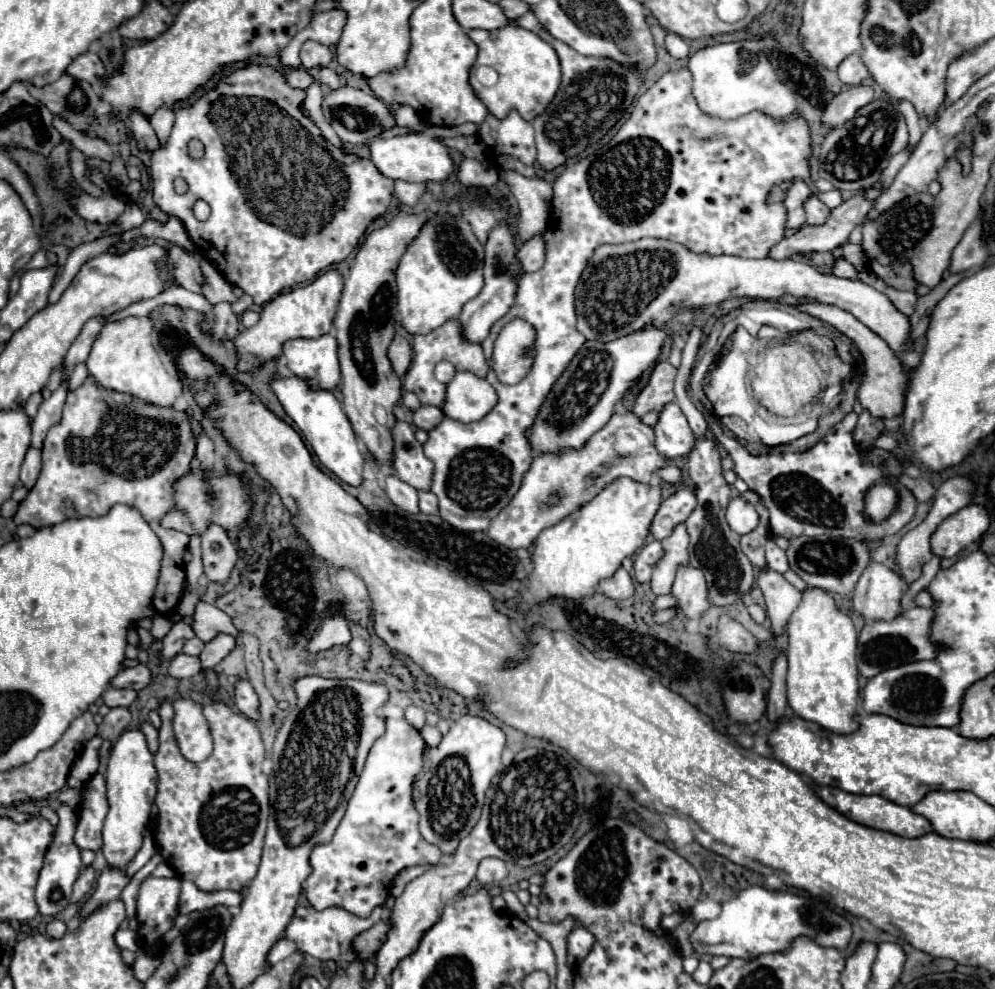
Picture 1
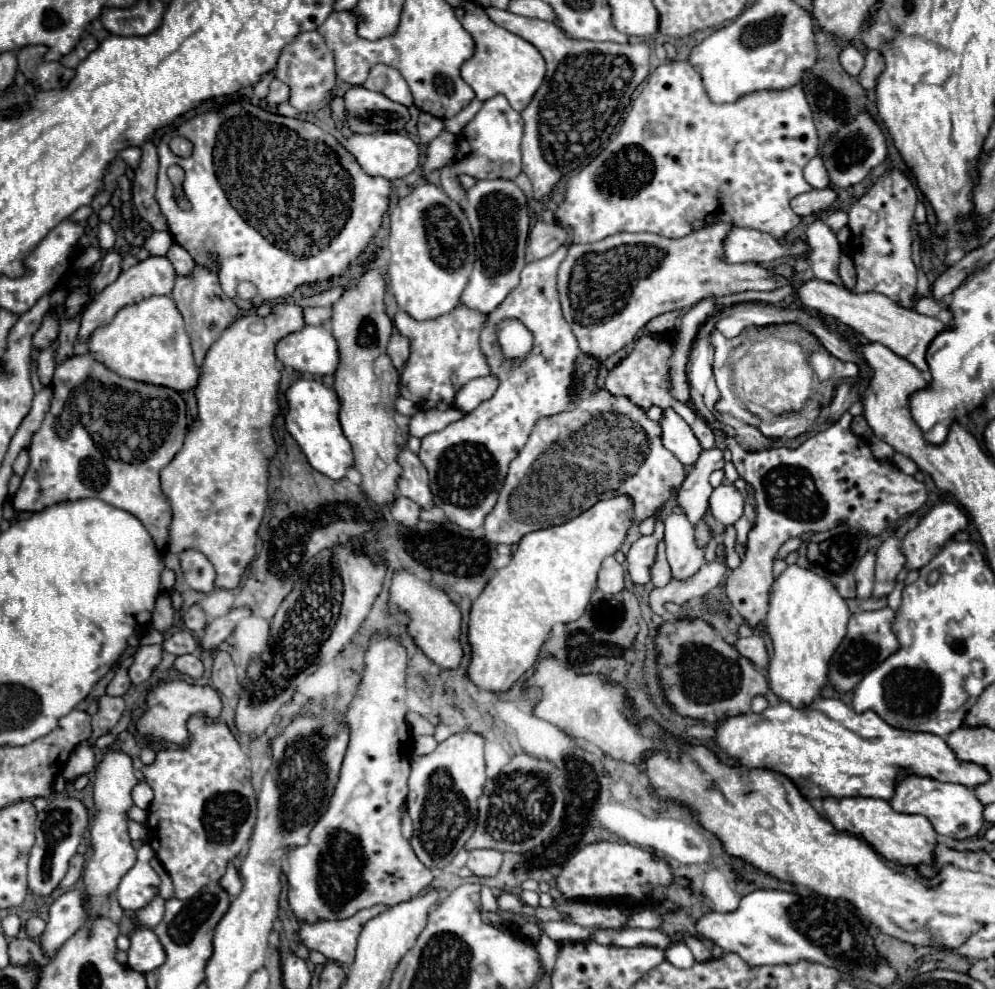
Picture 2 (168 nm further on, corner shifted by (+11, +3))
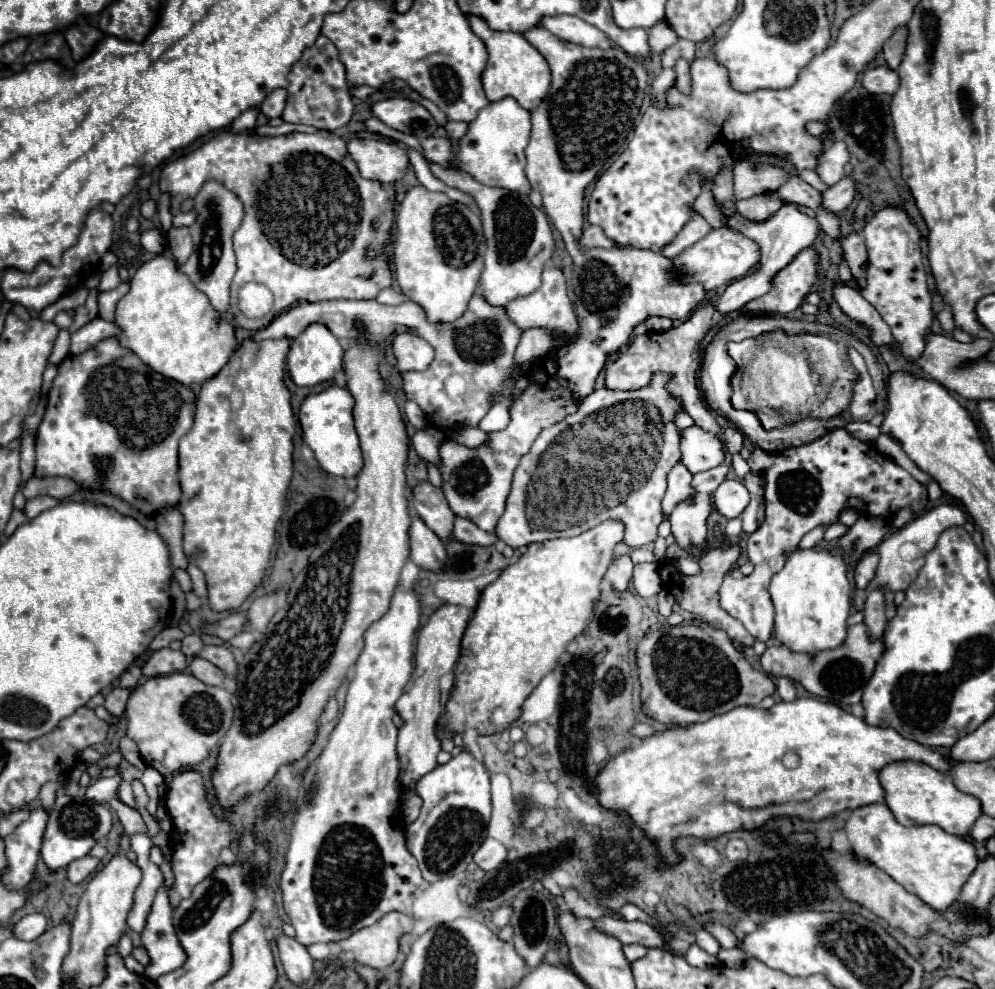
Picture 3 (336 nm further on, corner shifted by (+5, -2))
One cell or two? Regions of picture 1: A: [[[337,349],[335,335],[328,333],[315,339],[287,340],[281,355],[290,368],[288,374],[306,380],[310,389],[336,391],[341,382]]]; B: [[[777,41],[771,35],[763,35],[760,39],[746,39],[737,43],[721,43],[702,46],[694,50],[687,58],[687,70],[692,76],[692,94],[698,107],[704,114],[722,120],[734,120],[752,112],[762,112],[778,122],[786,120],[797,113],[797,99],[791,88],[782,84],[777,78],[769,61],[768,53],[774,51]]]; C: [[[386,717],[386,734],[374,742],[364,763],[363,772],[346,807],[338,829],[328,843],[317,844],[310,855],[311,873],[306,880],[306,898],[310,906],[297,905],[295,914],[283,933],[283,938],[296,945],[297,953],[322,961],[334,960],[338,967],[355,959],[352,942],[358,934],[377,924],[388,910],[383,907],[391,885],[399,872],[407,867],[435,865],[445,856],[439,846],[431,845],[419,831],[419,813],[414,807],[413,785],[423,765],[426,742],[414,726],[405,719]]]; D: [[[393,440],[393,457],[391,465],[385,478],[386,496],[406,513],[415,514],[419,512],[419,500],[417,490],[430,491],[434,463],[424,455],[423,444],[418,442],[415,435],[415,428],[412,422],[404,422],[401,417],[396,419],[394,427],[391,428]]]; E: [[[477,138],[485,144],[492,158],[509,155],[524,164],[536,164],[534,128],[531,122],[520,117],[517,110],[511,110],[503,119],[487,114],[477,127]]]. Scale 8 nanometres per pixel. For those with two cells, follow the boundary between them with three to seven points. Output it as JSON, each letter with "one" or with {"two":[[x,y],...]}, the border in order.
{"A":"one","B":"one","C":{"two":[[310,905],[319,910],[337,906],[361,917],[382,905]]},"D":{"two":[[389,472],[393,472],[403,481],[417,489]]},"E":"one"}

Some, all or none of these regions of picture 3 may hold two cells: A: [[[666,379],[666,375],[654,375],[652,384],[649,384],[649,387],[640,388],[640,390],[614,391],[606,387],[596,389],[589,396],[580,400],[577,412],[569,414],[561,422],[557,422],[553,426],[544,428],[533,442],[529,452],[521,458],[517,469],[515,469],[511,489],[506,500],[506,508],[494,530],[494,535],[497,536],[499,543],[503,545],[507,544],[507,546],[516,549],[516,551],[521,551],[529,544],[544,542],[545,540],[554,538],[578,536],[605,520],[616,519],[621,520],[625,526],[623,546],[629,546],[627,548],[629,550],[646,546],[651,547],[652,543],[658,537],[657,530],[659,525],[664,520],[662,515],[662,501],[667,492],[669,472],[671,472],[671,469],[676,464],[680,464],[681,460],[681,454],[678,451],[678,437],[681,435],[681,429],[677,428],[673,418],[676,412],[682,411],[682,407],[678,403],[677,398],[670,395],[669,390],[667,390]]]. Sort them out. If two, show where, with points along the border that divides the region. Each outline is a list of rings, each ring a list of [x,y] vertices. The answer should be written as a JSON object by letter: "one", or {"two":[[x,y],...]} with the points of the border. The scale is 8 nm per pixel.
{"A":"one"}

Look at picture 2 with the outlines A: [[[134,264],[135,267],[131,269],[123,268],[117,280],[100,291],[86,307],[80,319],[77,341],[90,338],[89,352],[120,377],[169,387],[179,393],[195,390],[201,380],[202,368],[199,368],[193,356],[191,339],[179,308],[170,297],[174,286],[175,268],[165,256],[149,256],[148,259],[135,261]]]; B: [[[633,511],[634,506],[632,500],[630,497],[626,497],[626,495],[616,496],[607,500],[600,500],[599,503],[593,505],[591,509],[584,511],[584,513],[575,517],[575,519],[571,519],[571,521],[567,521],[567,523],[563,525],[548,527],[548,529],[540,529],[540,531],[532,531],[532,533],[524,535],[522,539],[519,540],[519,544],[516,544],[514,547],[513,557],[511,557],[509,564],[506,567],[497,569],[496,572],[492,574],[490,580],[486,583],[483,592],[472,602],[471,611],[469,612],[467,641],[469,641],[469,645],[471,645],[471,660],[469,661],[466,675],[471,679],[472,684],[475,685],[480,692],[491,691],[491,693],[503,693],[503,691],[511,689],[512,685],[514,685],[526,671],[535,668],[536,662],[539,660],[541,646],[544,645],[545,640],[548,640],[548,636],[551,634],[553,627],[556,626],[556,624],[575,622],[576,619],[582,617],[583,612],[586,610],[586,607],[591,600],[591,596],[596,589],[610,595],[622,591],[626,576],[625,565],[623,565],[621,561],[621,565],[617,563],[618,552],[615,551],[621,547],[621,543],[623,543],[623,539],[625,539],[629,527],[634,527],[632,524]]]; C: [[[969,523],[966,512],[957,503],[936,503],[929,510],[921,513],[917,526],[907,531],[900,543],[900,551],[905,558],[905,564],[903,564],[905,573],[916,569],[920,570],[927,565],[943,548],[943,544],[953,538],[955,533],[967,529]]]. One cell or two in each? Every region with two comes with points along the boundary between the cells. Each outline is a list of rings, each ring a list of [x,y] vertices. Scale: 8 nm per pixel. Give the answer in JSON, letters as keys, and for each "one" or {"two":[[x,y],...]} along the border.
{"A":{"two":[[169,295],[151,294],[137,302],[126,304],[108,322],[100,325],[90,337]]},"B":{"two":[[616,555],[609,555],[600,564],[597,571],[596,588]]},"C":"one"}

